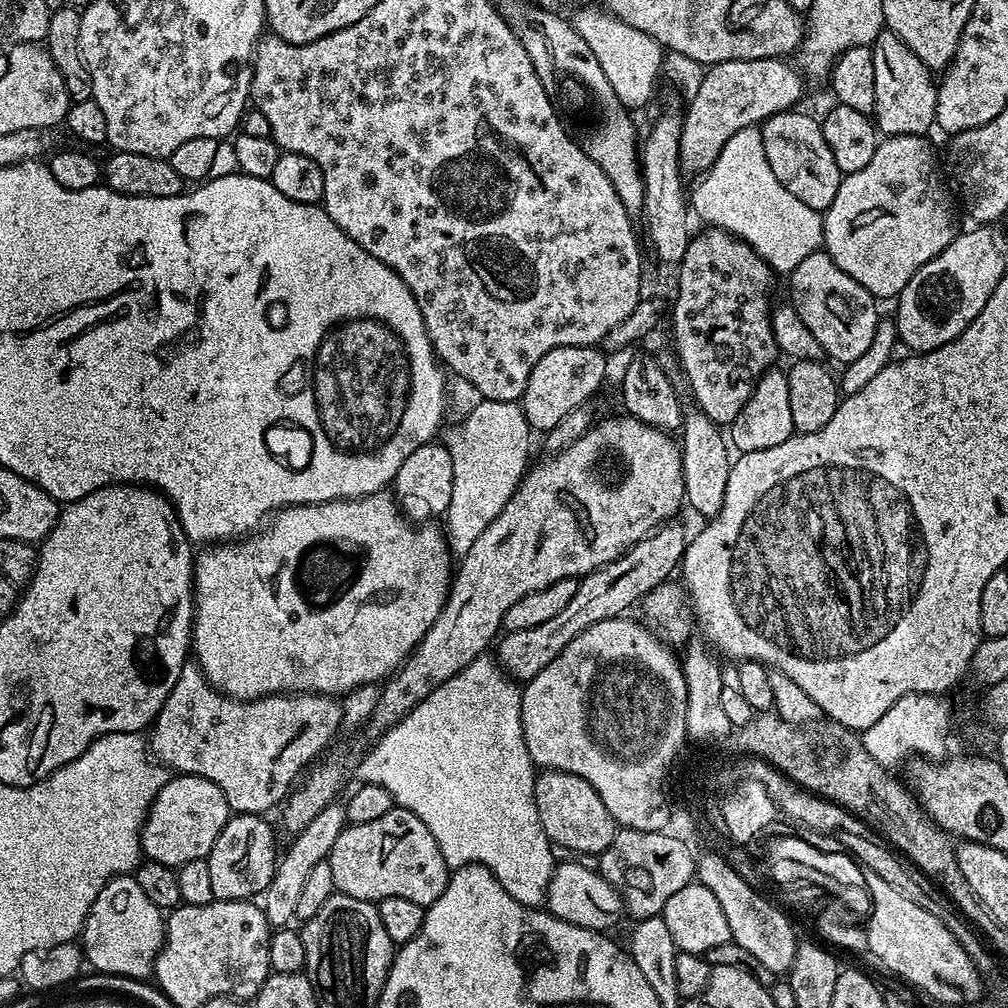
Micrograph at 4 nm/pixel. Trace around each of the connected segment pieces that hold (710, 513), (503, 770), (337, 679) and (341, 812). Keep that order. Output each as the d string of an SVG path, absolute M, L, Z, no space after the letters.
M695 404L685 405L683 407L683 422L680 427L680 445L681 456L683 458L683 478L685 499L688 506L692 506L700 515L705 519L713 519L715 516L720 515L722 502L725 501L726 482L729 481L729 470L731 468L731 455L729 445L727 444L725 435L724 438L721 434L723 432L721 427L712 420L706 418L705 414Z
M488 654L479 656L474 662L470 662L470 666L466 666L458 674L454 674L454 678L442 682L442 686L438 686L438 690L434 690L434 694L430 694L421 704L414 706L414 710L410 714L406 714L393 728L389 728L373 743L376 745L365 754L364 761L361 764L359 761L358 772L360 768L361 774L364 775L363 783L382 786L392 795L393 801L399 807L413 812L418 818L422 818L422 822L426 822L426 830L430 830L430 834L434 834L434 838L442 850L442 858L449 870L462 868L467 864L481 864L484 868L492 871L494 878L506 890L506 894L510 894L510 898L536 910L547 901L548 887L553 874L556 873L558 860L557 857L552 857L554 845L548 839L546 830L542 830L542 822L538 822L538 806L534 798L538 769L530 758L530 750L526 750L526 738L522 730L521 685L513 680L493 657L492 660L490 657L491 655Z
M383 491L375 492L373 496L362 496L358 500L294 504L280 509L271 517L267 526L261 527L255 535L243 542L217 542L201 547L195 553L192 570L196 614L192 618L191 651L195 663L199 664L213 688L233 700L259 700L262 696L277 694L315 694L340 698L356 688L387 681L400 671L401 664L411 656L448 600L448 589L454 577L454 553L448 546L447 535L441 529L439 532L434 525L425 522L417 526L409 522L397 501L387 491Z
M333 802L326 811L318 814L310 822L310 826L306 826L292 838L292 845L277 859L274 878L270 878L270 886L266 886L266 890L262 893L262 907L273 929L291 925L296 920L298 902L302 898L306 881L310 879L310 873L314 870L314 866L327 861L334 842L338 842L338 834L342 834L347 824L347 811L341 805L339 808L339 803Z

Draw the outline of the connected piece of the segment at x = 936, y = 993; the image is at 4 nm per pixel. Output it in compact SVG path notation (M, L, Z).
M864 868L864 874L872 898L872 909L866 916L867 951L872 951L894 975L909 980L918 991L933 996L940 1004L960 1004L963 1000L978 999L980 984L982 985L981 974L950 929L938 917L930 914L930 911L918 906L917 902L910 902L910 898L904 897L897 888L890 886L890 882L882 882L882 878L874 874L874 870Z

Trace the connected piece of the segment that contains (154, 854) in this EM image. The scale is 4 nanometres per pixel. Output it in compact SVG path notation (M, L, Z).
M173 775L158 790L154 802L140 827L140 850L147 859L162 862L162 866L178 869L186 862L208 857L222 826L226 826L230 809L226 794L201 776Z

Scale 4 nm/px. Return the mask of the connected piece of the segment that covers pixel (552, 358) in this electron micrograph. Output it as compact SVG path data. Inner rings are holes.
M562 346L550 350L550 354L542 354L542 358L538 358L538 366L530 372L530 382L526 384L522 397L529 429L536 431L537 428L540 434L547 434L562 422L562 418L566 418L566 414L570 414L570 410L593 399L608 372L607 358L596 346Z

